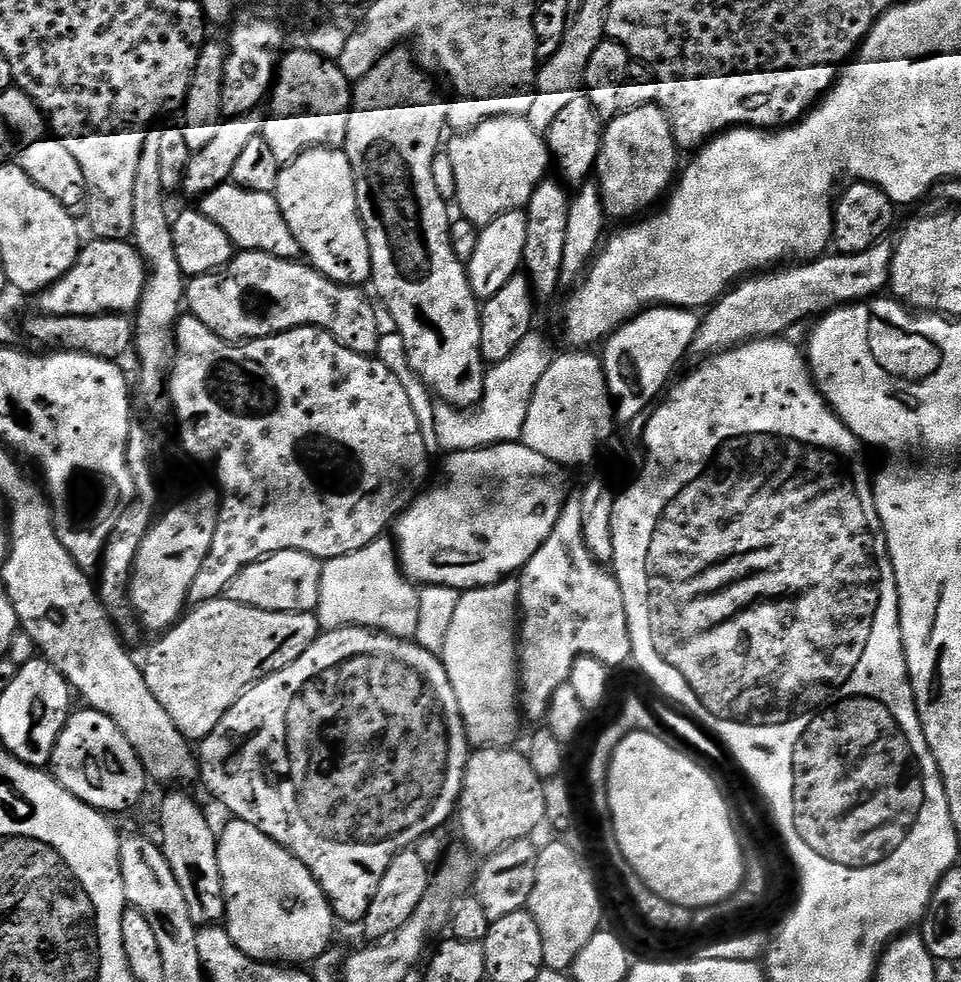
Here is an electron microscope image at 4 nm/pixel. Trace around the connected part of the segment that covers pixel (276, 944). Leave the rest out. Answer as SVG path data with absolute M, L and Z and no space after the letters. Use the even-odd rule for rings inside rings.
M235 818L229 821L224 829L219 829L216 845L226 902L223 923L230 938L234 938L234 946L238 946L242 954L255 960L263 960L266 964L311 965L327 948L333 947L332 935L338 927L336 914L327 894L314 878L314 874L310 874L310 870L296 855L274 842L274 838L262 834L258 826L250 826L250 822Z

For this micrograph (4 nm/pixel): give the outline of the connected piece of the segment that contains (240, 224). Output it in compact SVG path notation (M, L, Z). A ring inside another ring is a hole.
M229 182L207 192L199 201L198 210L206 214L206 218L210 218L214 226L222 226L222 230L226 230L226 236L237 249L265 252L283 260L301 259L298 238L294 238L290 226L286 226L286 218L282 218L282 210L271 192L251 192Z

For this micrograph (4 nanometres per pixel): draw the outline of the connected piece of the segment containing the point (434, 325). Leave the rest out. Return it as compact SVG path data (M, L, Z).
M401 46L398 48L392 49L392 51L387 52L374 66L374 70L370 70L370 74L366 74L362 79L355 81L353 90L352 90L352 109L350 110L350 122L348 123L348 133L346 134L346 142L344 143L344 148L348 153L348 157L350 158L350 162L352 163L352 169L354 170L354 174L356 175L356 197L358 198L358 210L360 211L360 221L364 224L364 229L366 230L366 238L368 239L368 245L370 246L370 258L372 259L372 278L370 281L371 287L376 287L376 292L380 295L379 303L382 305L384 303L384 308L386 311L392 315L392 320L396 323L396 328L400 331L400 336L404 339L404 356L408 359L408 364L410 367L416 371L416 376L418 379L421 380L422 383L425 384L428 388L433 388L434 391L437 392L439 399L443 401L445 404L453 404L455 408L461 410L471 410L479 404L480 399L484 397L484 374L486 371L486 365L484 359L482 358L482 326L480 325L480 309L482 307L481 301L477 300L476 295L474 294L474 290L470 286L470 282L468 281L468 270L465 264L465 261L460 260L458 258L458 254L454 254L454 246L450 242L450 230L452 229L452 220L450 219L450 215L448 216L448 208L450 208L449 201L444 200L442 198L442 194L438 192L437 187L434 184L434 175L433 175L433 163L434 158L437 152L441 151L442 148L442 141L445 139L444 136L444 128L447 129L449 127L448 123L448 109L450 107L449 101L446 99L443 100L442 97L436 93L436 88L432 85L432 80L427 71L418 63L417 57L413 55L411 51L408 53L409 49L407 47Z

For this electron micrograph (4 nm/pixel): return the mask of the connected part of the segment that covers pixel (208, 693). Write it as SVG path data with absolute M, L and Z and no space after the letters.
M227 598L204 600L191 610L185 611L184 615L157 639L160 641L145 654L144 660L142 656L146 686L150 686L150 694L154 694L154 698L158 698L158 703L164 707L166 714L170 714L174 726L178 726L178 730L182 730L182 734L189 742L203 742L212 733L214 726L218 726L218 722L222 722L226 710L230 710L230 706L234 706L234 702L238 702L238 698L250 685L257 684L262 678L290 666L290 662L297 660L316 641L316 637L320 635L321 631L320 619L316 617L315 612L267 612L258 610L254 606L242 606Z

